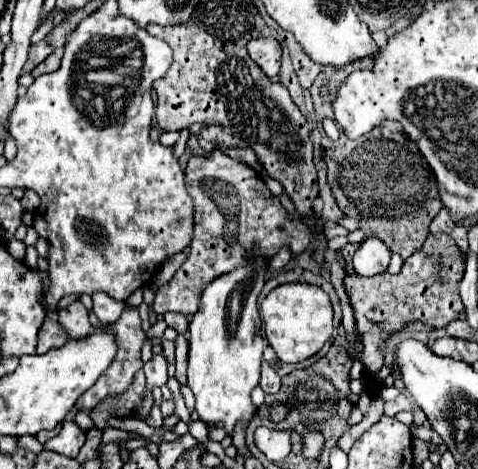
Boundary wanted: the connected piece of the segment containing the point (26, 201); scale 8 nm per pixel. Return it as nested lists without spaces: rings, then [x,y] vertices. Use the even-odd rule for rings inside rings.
[[[26,189],[26,191],[24,191],[24,197],[20,199],[20,203],[22,203],[22,207],[24,207],[24,209],[34,211],[34,209],[40,205],[40,197],[38,197],[38,193],[34,193],[34,191]]]

